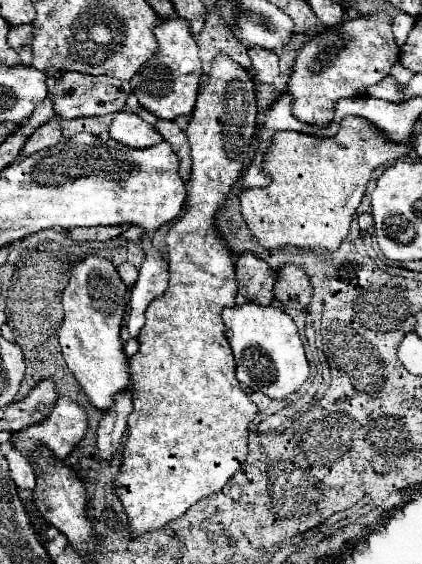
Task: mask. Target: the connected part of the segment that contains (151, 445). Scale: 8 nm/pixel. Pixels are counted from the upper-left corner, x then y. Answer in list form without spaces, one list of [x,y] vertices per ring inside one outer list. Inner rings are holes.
[[[218,54],[214,58],[210,76],[208,76],[208,84],[204,84],[204,88],[198,94],[196,106],[192,110],[192,120],[188,124],[186,136],[192,148],[192,176],[190,176],[190,184],[188,184],[188,208],[184,212],[182,218],[178,218],[172,228],[166,234],[166,244],[168,244],[168,272],[170,272],[170,284],[168,290],[156,298],[150,308],[146,310],[146,324],[138,336],[140,342],[140,350],[128,360],[130,362],[130,370],[132,370],[132,396],[134,396],[134,410],[128,416],[128,440],[124,444],[124,454],[122,454],[122,466],[120,472],[116,476],[116,480],[112,482],[114,486],[114,494],[118,496],[118,500],[122,502],[122,508],[128,516],[128,530],[132,534],[132,538],[138,538],[142,534],[146,534],[148,530],[158,530],[158,524],[166,524],[170,522],[174,516],[182,516],[186,512],[186,508],[190,508],[192,504],[196,504],[198,500],[212,496],[214,492],[220,492],[222,486],[242,468],[246,454],[248,454],[248,424],[254,420],[256,416],[256,404],[246,396],[246,392],[242,390],[238,378],[236,378],[236,368],[234,368],[234,358],[232,358],[232,350],[230,344],[224,336],[224,322],[222,322],[222,310],[226,306],[234,306],[234,298],[236,298],[236,272],[234,272],[234,260],[232,260],[232,252],[226,246],[224,238],[220,236],[218,228],[216,228],[216,214],[220,208],[226,206],[226,198],[234,186],[234,182],[240,178],[242,168],[246,164],[250,164],[250,140],[256,132],[256,94],[254,94],[254,84],[248,76],[248,72],[238,66],[230,56],[226,54]]]

